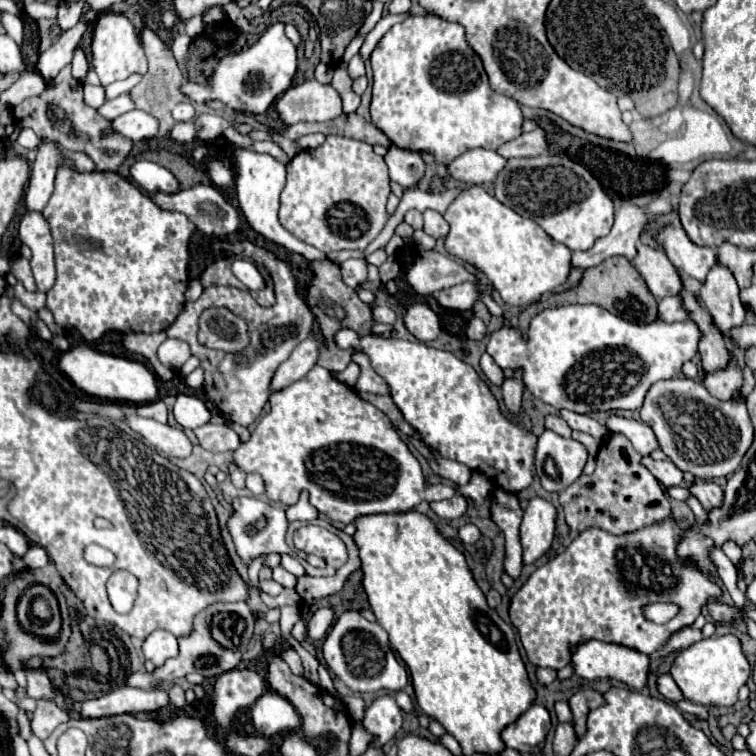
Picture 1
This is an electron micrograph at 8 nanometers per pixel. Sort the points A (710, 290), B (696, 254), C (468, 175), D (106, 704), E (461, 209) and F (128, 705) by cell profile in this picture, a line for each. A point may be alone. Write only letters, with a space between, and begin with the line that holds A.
A
B
C
D F
E

